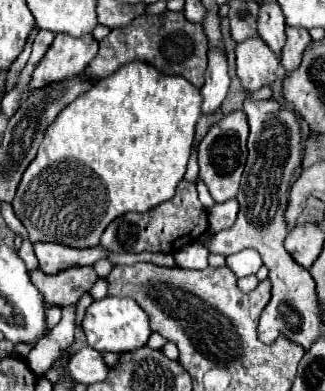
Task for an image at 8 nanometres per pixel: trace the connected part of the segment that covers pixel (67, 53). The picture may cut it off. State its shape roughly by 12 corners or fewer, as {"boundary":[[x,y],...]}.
{"boundary":[[57,34],[23,98],[81,74],[97,56],[93,34]]}

